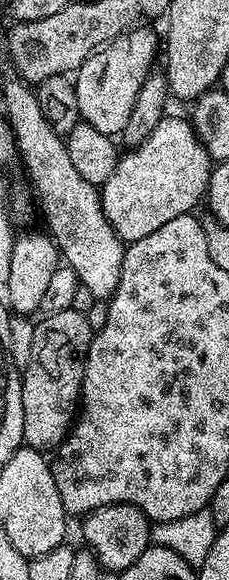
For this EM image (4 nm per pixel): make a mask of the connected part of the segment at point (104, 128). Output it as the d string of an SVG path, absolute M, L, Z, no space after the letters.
M137 25L124 32L106 47L95 51L75 72L76 96L80 118L94 125L101 133L116 137L126 129L134 101L138 101L138 91L153 74L152 62L156 59L156 35L148 25Z

